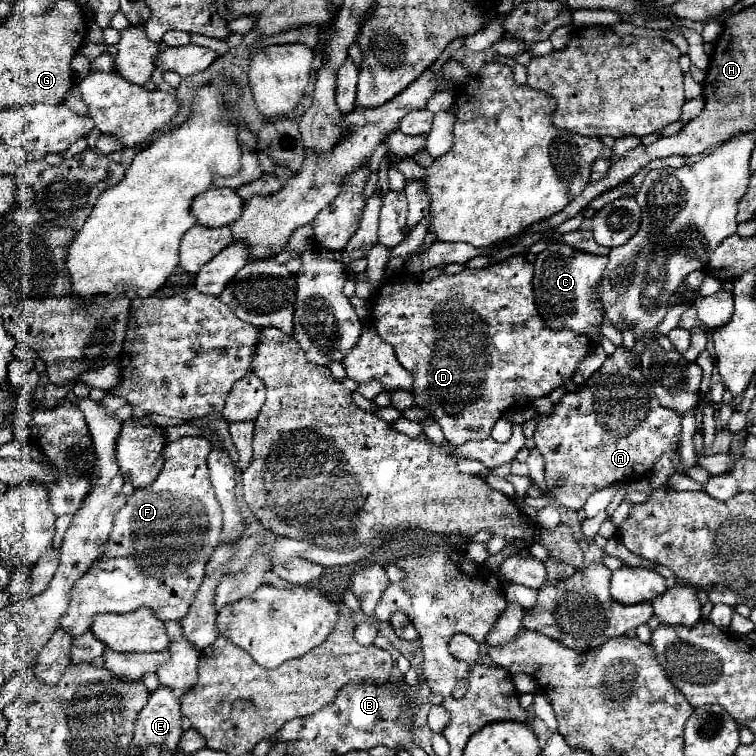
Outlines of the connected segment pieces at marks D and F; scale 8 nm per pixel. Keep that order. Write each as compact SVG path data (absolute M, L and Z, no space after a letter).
M514 255L514 257L508 257L506 261L502 261L494 267L476 269L476 271L474 269L464 269L458 275L438 275L430 283L416 281L416 279L402 279L398 283L387 280L376 292L376 299L372 303L372 325L378 331L378 335L382 337L382 341L386 341L388 345L394 347L394 353L396 353L396 359L400 361L400 365L404 365L404 369L408 369L412 373L414 381L416 381L416 389L414 389L416 405L426 409L428 413L432 411L432 415L436 417L438 425L442 427L446 439L452 445L462 445L462 443L474 439L474 417L476 417L476 423L478 421L496 421L508 409L512 409L512 407L518 409L518 407L524 407L526 403L532 405L534 399L546 397L556 387L562 387L566 381L572 379L578 363L588 355L588 349L592 347L592 341L588 341L588 337L580 337L578 333L572 333L570 329L556 333L556 331L548 329L548 325L544 325L544 321L540 321L540 315L536 313L536 305L534 305L532 273L534 273L532 263L528 263L524 255Z
M182 437L164 447L164 467L156 481L144 489L138 489L126 505L114 517L110 539L102 561L96 561L70 589L68 611L60 617L58 629L64 629L70 637L80 637L88 631L90 621L98 613L130 613L140 607L148 607L160 621L180 621L202 585L204 565L212 555L212 549L220 543L222 509L214 495L214 487L208 475L208 453L212 445L204 437Z

